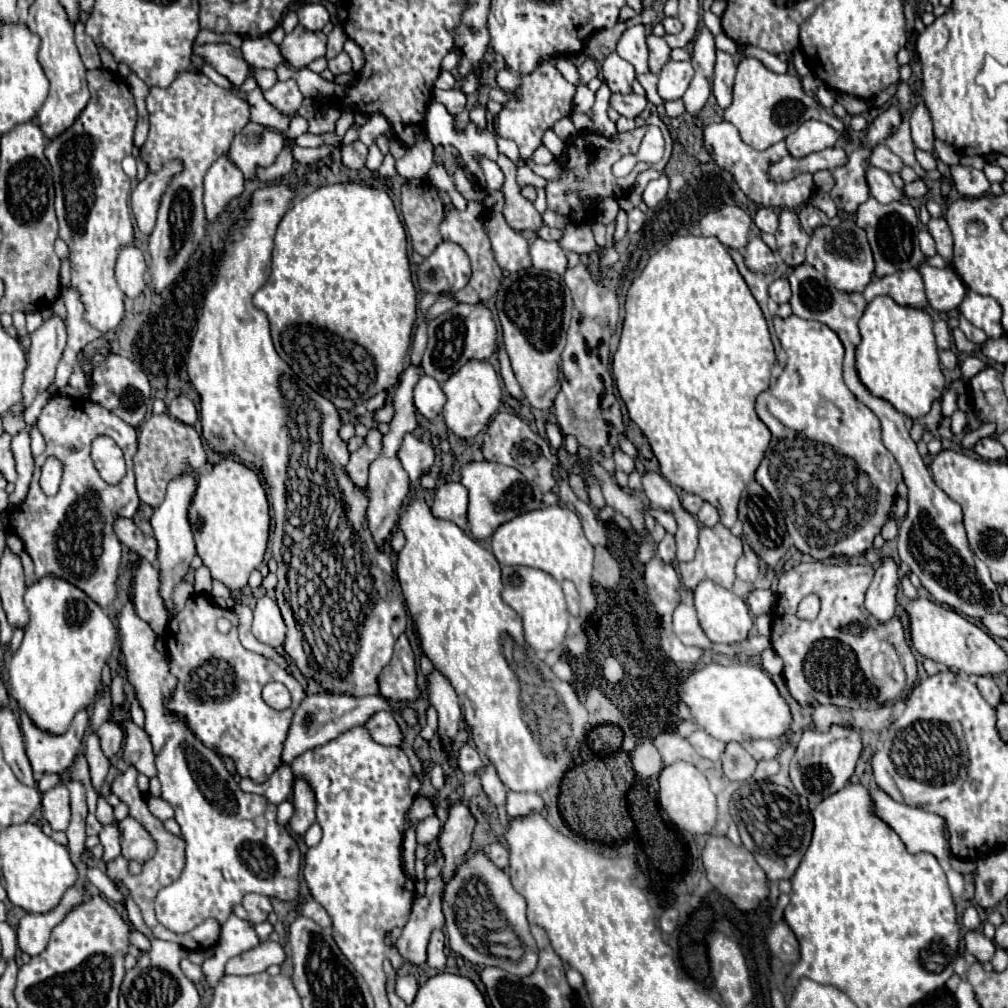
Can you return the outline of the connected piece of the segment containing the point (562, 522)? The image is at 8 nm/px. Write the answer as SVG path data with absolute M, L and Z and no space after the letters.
M545 506L501 524L491 536L493 556L499 564L507 566L531 566L549 572L557 582L571 580L581 592L581 616L589 616L595 610L595 596L591 586L593 546L585 538L577 512L565 506Z

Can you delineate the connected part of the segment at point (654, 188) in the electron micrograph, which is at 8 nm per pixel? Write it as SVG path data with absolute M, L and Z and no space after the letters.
M661 174L661 178L653 180L647 184L645 192L643 192L643 202L651 208L651 206L657 206L665 194L667 194L667 188L669 188L669 178L665 174Z

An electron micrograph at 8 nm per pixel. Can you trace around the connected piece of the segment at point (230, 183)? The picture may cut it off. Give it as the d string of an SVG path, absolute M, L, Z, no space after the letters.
M221 156L205 174L205 212L207 220L213 222L223 208L243 192L243 174L229 160L229 156Z

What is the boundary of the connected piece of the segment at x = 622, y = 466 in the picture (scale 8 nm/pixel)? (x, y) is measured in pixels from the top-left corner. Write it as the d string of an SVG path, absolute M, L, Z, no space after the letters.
M615 450L613 452L613 458L615 458L615 464L617 464L617 470L621 470L621 472L625 472L625 474L631 474L633 470L635 470L635 460L633 458L629 458L623 450Z

